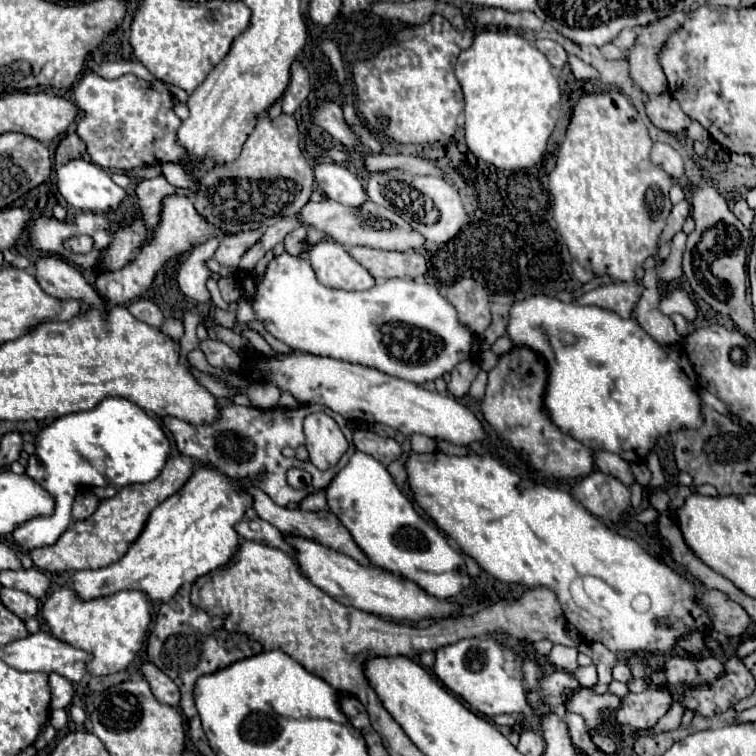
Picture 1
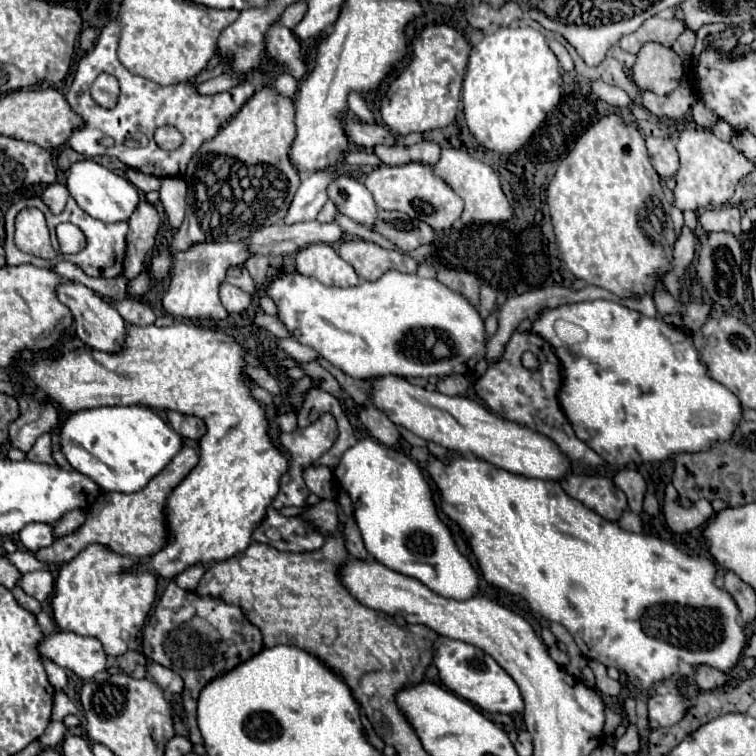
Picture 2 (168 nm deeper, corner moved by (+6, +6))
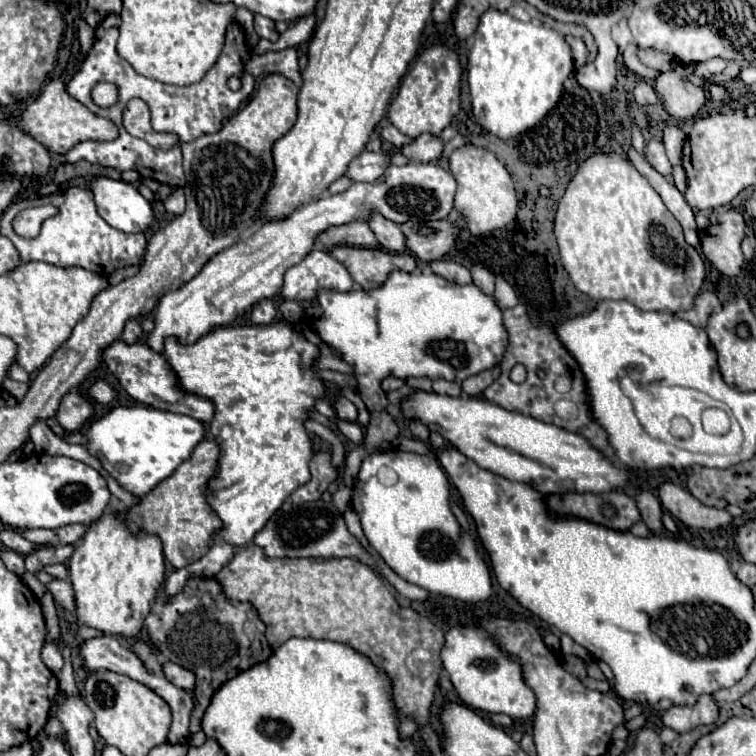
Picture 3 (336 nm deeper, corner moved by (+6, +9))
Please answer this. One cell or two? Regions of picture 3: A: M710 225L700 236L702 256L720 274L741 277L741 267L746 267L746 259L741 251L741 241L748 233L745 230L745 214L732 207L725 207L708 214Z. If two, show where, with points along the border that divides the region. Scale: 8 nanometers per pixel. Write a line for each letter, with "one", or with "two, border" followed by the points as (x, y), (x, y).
A: one

